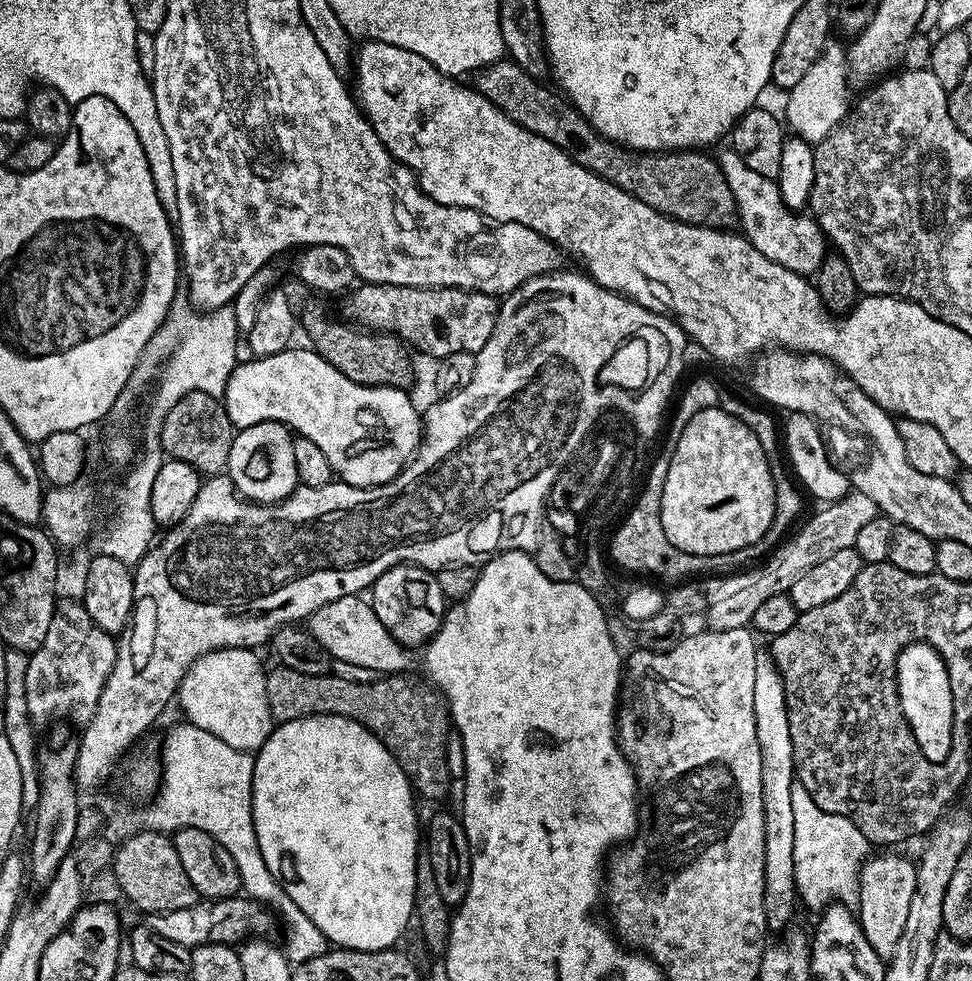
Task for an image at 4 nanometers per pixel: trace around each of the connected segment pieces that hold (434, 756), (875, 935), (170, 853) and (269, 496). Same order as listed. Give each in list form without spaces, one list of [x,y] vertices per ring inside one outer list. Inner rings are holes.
[[[275,667],[266,672],[266,702],[270,702],[270,714],[276,724],[311,716],[350,718],[366,726],[394,754],[421,801],[447,798],[454,783],[448,769],[450,717],[443,696],[431,683],[415,680],[409,674],[388,674],[374,682],[352,682],[333,674],[309,675]]]
[[[876,856],[864,861],[860,870],[860,895],[864,897],[858,905],[858,919],[862,930],[866,934],[866,942],[874,946],[874,950],[882,958],[891,958],[898,947],[898,940],[902,938],[902,928],[906,926],[906,916],[910,914],[907,897],[914,894],[916,881],[916,865],[904,856]]]
[[[137,830],[115,849],[110,872],[116,875],[125,898],[144,914],[186,910],[198,899],[194,882],[190,882],[182,858],[178,858],[178,850],[174,850],[171,839],[163,832]]]
[[[276,420],[258,422],[233,435],[226,475],[245,500],[252,500],[255,504],[277,504],[298,487],[293,439],[290,429]]]

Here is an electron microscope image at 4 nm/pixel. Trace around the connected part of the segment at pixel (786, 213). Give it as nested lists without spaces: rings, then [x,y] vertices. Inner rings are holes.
[[[728,146],[718,156],[720,170],[726,178],[726,186],[730,186],[730,194],[734,194],[739,231],[766,258],[778,262],[778,266],[786,266],[786,270],[794,270],[799,276],[811,277],[820,267],[826,255],[826,237],[820,225],[808,214],[797,214],[782,202],[782,194],[777,181],[762,178],[742,162],[736,149]]]

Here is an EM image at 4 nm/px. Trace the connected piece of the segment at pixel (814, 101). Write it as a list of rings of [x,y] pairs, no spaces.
[[[836,42],[829,43],[824,53],[814,62],[814,66],[810,66],[808,73],[803,76],[802,82],[798,82],[798,86],[794,86],[787,93],[788,109],[782,112],[782,116],[786,121],[787,127],[790,129],[791,135],[813,146],[819,144],[821,140],[825,140],[825,138],[848,116],[850,111],[850,100],[848,104],[848,88],[850,89],[850,81],[848,57],[845,49],[843,47],[840,49],[839,46],[836,45]]]

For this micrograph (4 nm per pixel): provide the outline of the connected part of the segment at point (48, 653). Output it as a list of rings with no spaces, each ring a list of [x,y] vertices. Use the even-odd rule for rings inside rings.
[[[64,602],[57,607],[42,646],[38,646],[38,650],[29,655],[26,666],[26,710],[31,727],[44,728],[63,716],[77,720],[80,726],[92,719],[98,698],[106,686],[106,678],[116,661],[118,644],[112,640],[115,640],[113,633],[98,627],[94,618],[86,614],[83,603]]]

